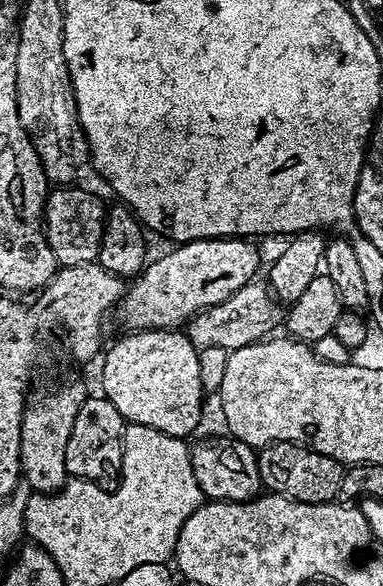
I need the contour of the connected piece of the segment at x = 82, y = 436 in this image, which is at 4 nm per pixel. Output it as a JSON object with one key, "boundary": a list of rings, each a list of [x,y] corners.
{"boundary":[[[90,395],[83,406],[79,406],[79,414],[75,414],[75,426],[71,426],[71,438],[67,438],[65,471],[78,480],[104,485],[105,480],[113,482],[118,479],[127,422],[110,400],[104,395],[96,395]]]}

